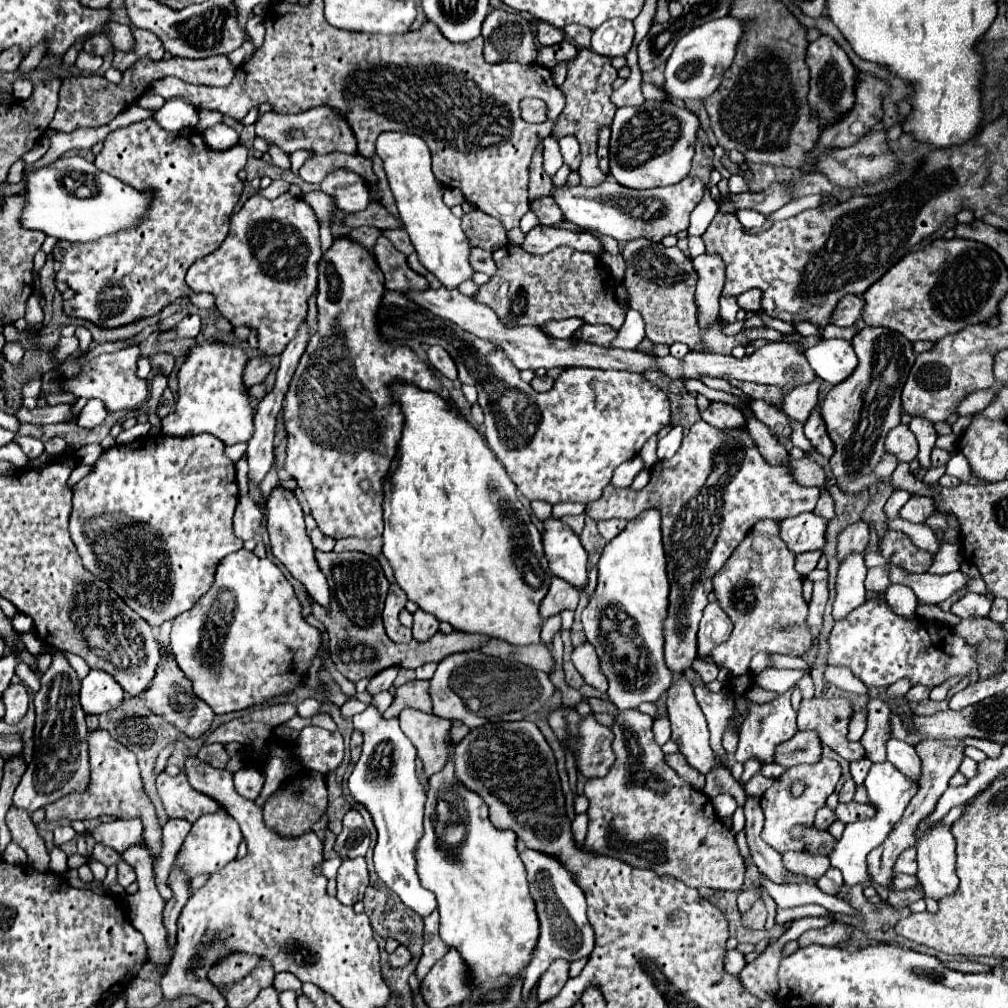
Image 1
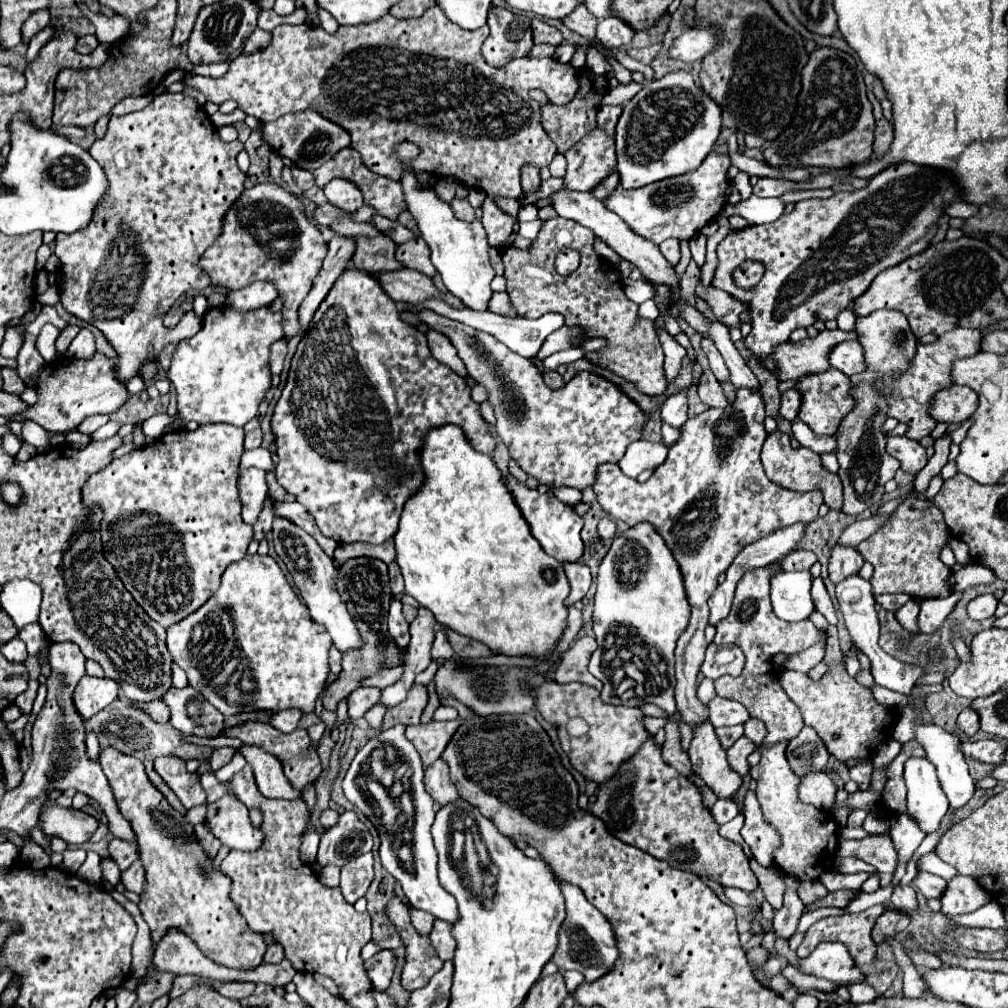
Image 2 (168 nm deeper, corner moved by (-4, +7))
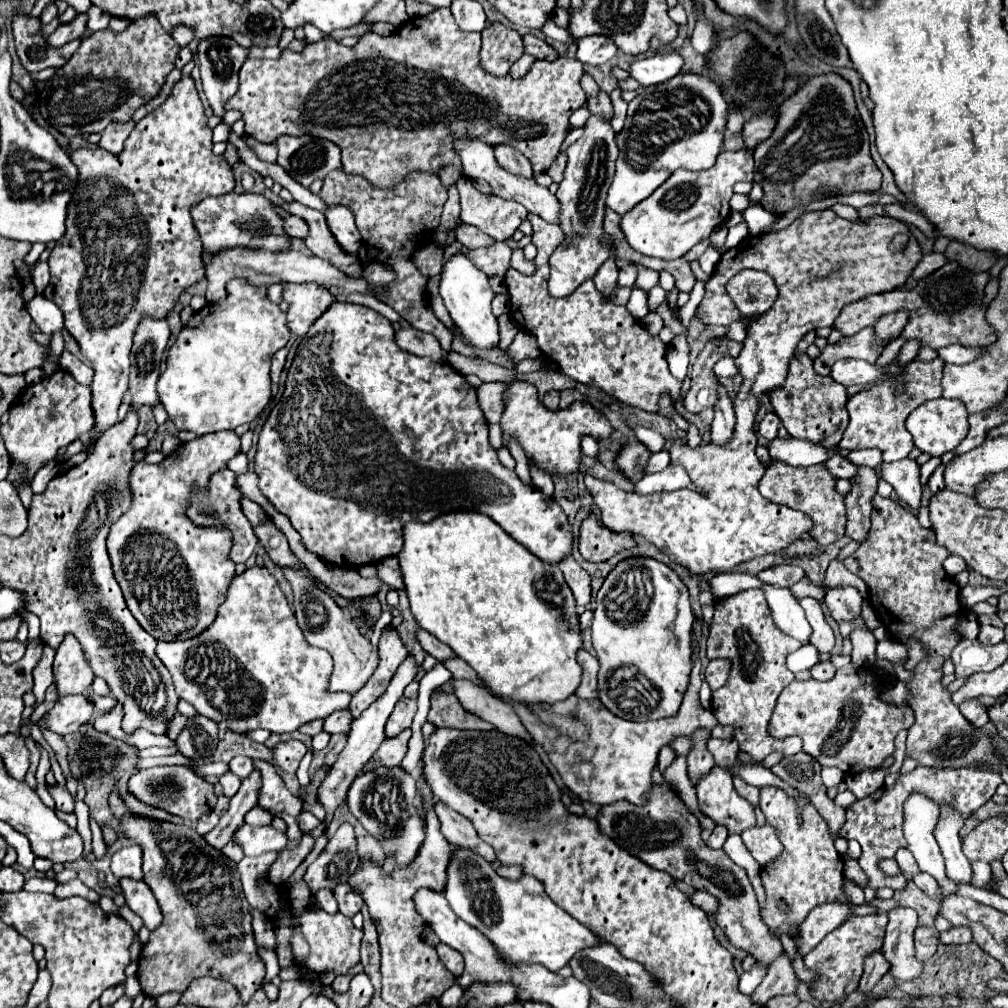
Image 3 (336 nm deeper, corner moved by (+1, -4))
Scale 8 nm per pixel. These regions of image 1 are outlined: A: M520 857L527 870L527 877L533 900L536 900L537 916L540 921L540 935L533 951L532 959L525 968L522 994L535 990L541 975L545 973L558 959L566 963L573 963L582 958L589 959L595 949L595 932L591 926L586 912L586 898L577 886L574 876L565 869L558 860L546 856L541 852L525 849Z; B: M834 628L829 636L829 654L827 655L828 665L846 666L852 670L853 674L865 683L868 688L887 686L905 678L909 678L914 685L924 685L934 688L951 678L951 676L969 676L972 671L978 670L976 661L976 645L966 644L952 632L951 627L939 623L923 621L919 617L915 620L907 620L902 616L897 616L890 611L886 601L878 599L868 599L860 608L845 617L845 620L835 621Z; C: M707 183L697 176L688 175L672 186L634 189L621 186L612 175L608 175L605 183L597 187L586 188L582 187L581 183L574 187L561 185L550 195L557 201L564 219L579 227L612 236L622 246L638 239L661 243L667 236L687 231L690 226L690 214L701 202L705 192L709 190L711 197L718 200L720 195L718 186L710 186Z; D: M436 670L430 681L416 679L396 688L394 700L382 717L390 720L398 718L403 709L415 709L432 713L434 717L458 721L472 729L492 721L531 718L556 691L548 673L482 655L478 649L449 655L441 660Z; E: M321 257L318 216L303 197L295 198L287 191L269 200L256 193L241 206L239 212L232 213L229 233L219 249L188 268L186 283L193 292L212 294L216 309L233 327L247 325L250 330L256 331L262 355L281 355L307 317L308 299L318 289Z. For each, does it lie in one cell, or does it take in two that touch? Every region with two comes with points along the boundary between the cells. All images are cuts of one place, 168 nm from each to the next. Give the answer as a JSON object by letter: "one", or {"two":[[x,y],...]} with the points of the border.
{"A":"one","B":"one","C":"one","D":{"two":[[429,681],[427,691],[431,700],[432,712]]},"E":"one"}

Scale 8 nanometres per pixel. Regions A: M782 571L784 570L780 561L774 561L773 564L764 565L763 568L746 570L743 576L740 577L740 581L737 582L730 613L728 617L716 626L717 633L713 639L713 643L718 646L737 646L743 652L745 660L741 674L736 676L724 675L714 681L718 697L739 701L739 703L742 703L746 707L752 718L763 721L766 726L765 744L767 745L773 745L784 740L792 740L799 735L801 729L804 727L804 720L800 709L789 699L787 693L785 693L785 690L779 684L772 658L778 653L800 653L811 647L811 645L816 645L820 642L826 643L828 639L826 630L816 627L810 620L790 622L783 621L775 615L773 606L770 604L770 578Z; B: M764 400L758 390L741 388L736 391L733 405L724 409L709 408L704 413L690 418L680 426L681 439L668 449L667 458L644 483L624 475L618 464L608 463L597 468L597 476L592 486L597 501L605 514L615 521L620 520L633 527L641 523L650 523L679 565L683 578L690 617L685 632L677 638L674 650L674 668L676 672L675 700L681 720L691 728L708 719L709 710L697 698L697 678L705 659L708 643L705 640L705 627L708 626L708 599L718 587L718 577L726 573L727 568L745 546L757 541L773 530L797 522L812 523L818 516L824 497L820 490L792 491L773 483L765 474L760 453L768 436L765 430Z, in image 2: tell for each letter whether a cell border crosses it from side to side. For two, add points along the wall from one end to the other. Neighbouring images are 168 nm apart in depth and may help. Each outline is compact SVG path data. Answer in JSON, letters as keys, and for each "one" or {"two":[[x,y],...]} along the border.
{"A":"one","B":"one"}

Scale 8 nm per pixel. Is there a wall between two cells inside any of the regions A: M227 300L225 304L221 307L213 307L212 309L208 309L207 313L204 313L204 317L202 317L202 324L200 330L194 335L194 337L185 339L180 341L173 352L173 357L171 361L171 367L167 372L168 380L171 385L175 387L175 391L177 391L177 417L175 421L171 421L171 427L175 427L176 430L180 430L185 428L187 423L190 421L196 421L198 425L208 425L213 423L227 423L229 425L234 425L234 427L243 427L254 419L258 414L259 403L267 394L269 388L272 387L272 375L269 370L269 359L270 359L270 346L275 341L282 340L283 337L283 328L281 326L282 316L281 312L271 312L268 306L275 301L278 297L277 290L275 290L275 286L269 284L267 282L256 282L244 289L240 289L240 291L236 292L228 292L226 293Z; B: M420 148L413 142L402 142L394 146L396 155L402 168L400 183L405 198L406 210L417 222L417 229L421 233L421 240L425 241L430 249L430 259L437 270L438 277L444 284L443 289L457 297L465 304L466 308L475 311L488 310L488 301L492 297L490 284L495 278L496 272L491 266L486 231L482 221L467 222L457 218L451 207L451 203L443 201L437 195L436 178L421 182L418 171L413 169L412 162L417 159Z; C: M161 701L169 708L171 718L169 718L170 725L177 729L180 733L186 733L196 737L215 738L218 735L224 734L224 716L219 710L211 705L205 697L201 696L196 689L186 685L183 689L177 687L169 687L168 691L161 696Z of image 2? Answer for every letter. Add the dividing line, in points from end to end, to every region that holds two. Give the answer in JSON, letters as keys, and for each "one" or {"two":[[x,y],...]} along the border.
{"A":{"two":[[225,303],[239,312],[248,312],[261,306],[267,307]]},"B":"one","C":"one"}

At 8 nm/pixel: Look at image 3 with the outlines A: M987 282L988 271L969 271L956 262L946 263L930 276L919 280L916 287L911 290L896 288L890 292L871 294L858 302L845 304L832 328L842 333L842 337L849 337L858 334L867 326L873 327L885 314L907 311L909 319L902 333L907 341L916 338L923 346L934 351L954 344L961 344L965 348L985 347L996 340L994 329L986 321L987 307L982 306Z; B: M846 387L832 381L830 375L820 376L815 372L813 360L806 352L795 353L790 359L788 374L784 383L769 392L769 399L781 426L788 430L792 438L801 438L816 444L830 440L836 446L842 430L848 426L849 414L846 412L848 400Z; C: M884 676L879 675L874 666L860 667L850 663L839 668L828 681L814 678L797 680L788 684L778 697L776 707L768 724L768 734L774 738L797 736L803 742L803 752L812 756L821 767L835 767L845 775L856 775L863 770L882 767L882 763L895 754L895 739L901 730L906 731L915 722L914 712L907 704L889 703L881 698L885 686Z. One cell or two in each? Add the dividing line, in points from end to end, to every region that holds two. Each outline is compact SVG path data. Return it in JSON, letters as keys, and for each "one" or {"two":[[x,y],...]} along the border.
{"A":"one","B":"one","C":"one"}

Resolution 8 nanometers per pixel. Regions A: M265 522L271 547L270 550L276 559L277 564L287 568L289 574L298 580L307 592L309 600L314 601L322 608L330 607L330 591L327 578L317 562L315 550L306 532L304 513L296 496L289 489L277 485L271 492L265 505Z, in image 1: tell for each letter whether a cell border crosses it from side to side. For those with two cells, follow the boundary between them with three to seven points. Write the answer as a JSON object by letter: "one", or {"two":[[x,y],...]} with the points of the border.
{"A":"one"}

